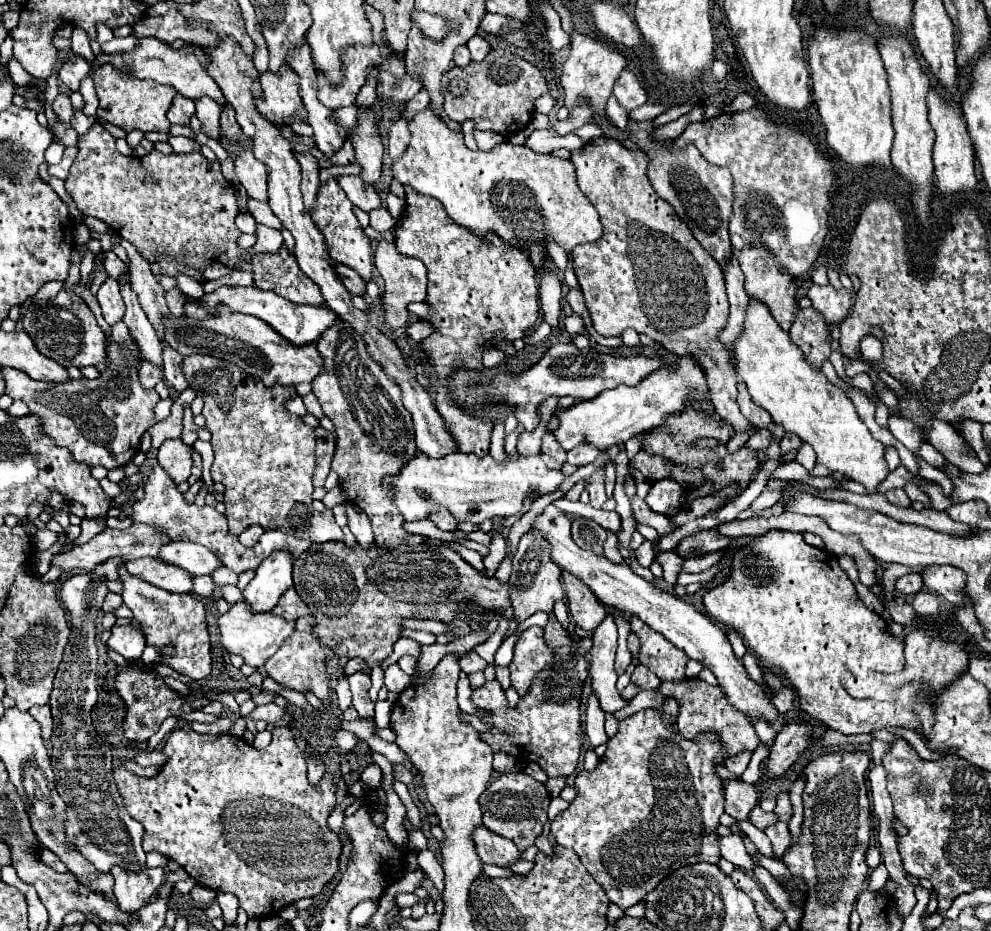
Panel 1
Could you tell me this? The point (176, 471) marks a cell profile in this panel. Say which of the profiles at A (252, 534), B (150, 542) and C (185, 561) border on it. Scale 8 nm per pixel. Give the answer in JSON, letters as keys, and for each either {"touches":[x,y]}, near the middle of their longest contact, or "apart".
{"A":"apart","B":"apart","C":"apart"}

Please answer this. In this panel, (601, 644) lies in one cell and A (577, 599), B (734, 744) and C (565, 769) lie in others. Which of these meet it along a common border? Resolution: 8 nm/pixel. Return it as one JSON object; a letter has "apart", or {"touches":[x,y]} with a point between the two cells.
{"A":{"touches":[599,622]},"B":{"touches":[620,708]},"C":{"touches":[589,669]}}

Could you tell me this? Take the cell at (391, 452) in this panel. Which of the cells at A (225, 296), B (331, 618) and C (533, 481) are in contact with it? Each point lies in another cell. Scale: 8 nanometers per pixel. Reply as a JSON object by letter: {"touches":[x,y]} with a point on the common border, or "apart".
{"A":{"touches":[326,330]},"B":{"touches":[398,545]},"C":{"touches":[393,486]}}

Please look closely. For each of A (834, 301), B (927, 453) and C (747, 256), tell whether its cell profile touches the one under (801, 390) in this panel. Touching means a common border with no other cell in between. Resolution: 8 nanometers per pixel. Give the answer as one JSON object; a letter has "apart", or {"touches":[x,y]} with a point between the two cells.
{"A":"apart","B":"apart","C":{"touches":[770,312]}}

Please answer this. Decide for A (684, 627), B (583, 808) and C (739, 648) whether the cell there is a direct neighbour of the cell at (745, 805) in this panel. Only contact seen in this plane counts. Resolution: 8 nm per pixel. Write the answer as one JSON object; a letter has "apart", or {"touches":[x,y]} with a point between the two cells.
{"A":"apart","B":{"touches":[724,796]},"C":"apart"}

